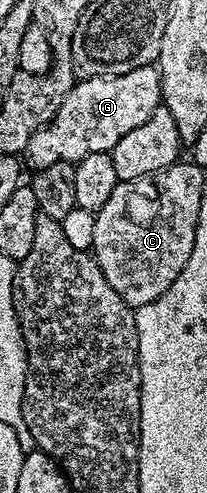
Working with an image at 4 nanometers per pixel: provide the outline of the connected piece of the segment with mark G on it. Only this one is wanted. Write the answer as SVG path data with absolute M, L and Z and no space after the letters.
M154 66L138 67L129 73L120 75L98 75L92 79L80 78L65 101L60 105L57 113L51 118L46 127L42 127L29 141L25 152L25 159L32 163L35 169L46 168L57 162L72 165L79 160L89 157L89 153L111 152L125 137L125 133L132 132L139 125L145 125L149 117L161 106L163 98L163 85L159 82L159 73Z

